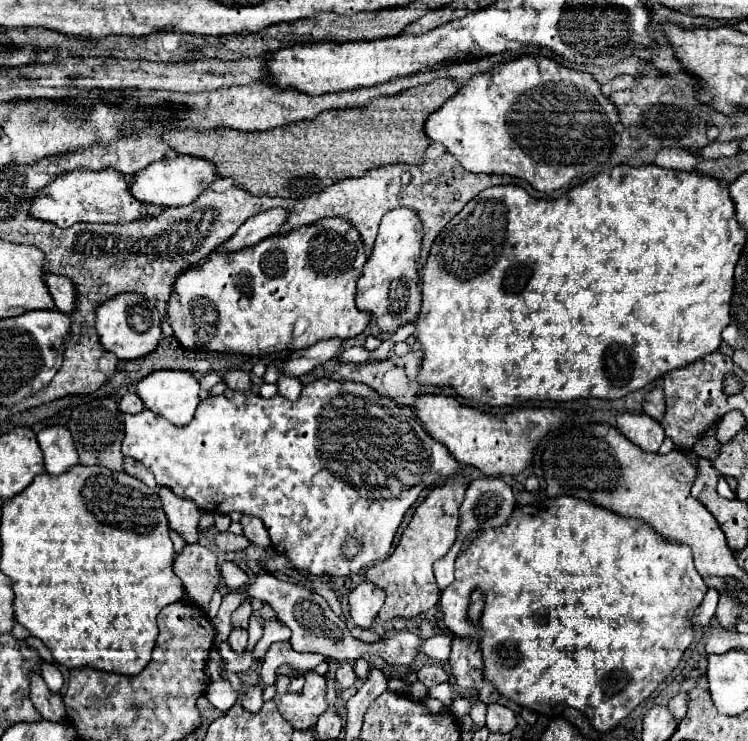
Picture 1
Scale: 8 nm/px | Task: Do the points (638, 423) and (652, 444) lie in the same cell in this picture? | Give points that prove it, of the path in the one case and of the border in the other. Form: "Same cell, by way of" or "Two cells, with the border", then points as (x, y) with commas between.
Same cell, by way of (642, 435)

